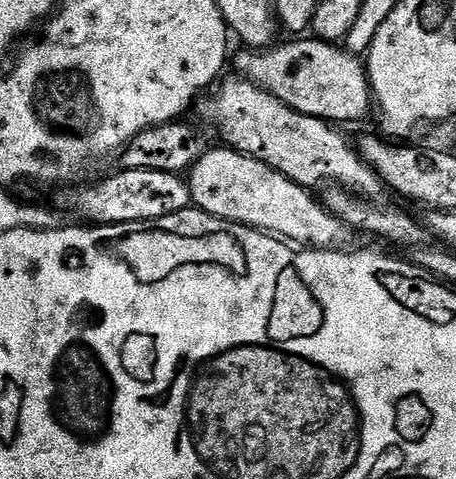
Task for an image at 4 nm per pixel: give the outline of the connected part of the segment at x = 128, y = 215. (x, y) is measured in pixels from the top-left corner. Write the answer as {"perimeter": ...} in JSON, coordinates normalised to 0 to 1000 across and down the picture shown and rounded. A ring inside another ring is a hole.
{"perimeter":[[[268,351],[261,357],[252,372],[241,372],[235,380],[208,378],[204,384],[189,384],[164,395],[171,399],[145,413],[147,426],[156,430],[151,436],[164,449],[171,445],[180,453],[173,457],[263,472],[281,463],[338,461],[419,432],[423,413],[417,388],[397,365],[340,359],[331,353],[279,355]]]}

